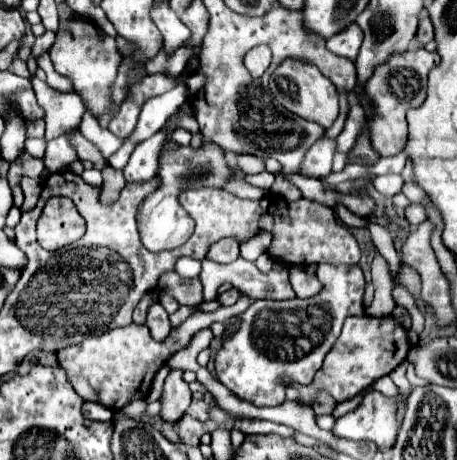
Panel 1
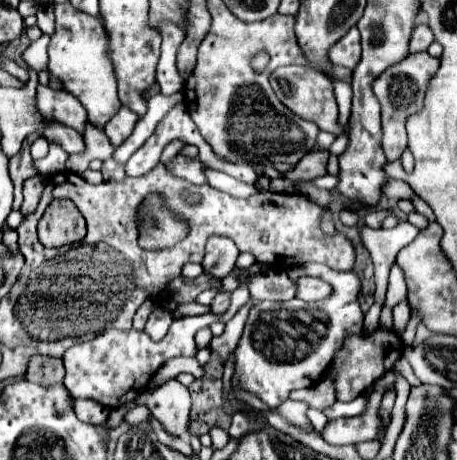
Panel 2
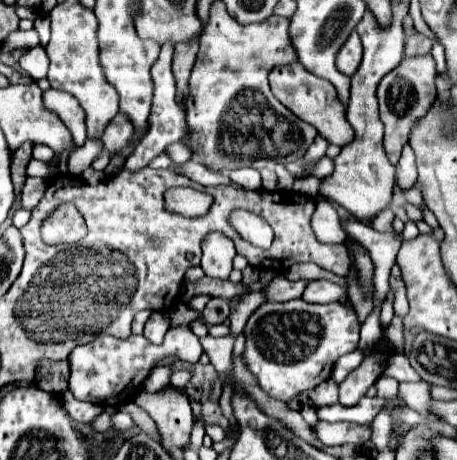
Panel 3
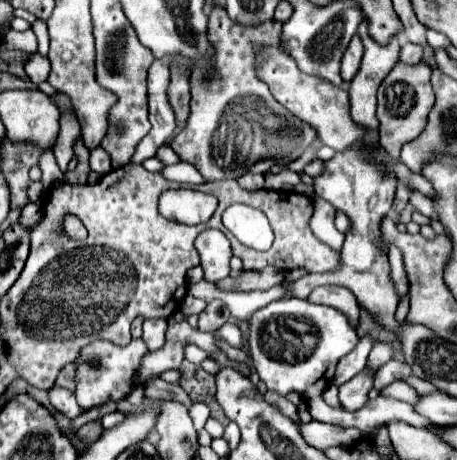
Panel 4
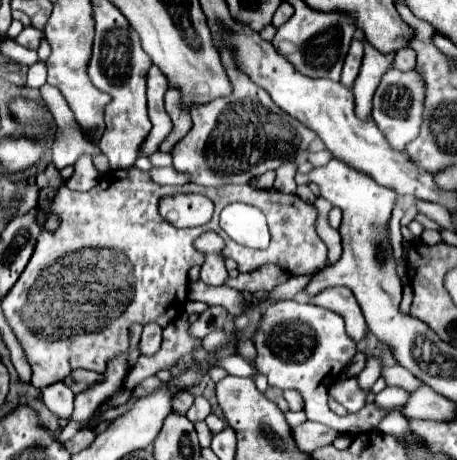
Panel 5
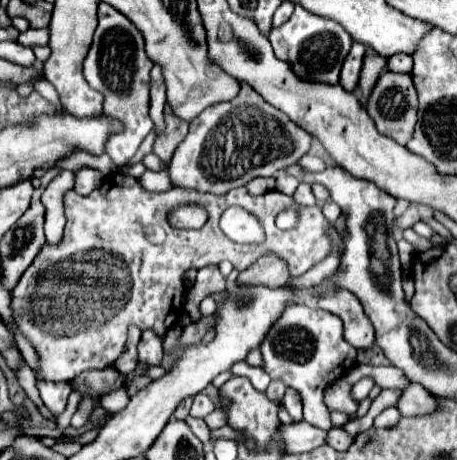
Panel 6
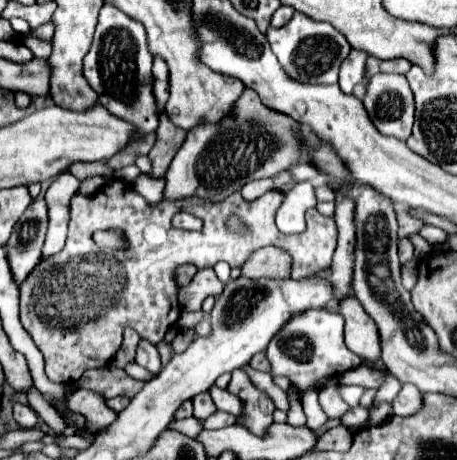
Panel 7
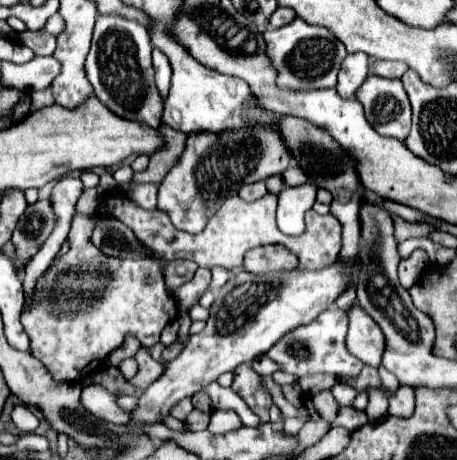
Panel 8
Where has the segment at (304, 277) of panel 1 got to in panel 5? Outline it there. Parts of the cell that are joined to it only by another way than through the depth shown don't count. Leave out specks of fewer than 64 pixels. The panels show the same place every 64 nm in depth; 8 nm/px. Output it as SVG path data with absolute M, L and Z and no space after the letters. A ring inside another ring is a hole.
M326 288L316 296L312 296L312 304L340 314L346 320L346 328L348 334L352 334L352 340L362 340L366 336L366 320L362 316L360 306L356 304L356 298L352 296L352 290Z

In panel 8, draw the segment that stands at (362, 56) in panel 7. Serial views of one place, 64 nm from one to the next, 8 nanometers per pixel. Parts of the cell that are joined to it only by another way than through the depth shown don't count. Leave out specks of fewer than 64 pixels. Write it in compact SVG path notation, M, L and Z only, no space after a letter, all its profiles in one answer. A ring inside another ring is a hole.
M364 52L348 54L342 68L340 68L336 90L340 92L340 96L352 98L354 92L366 80L366 76L368 76L368 56Z

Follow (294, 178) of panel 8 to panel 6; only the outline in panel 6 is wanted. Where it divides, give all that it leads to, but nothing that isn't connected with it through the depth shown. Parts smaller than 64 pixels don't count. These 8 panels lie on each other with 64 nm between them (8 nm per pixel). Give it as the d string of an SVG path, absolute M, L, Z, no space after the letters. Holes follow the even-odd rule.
M306 154L300 162L302 162L302 166L304 166L306 170L310 170L310 172L314 172L314 170L324 170L324 168L328 166L324 160L320 160L320 158L316 158L316 156L310 156L310 154Z

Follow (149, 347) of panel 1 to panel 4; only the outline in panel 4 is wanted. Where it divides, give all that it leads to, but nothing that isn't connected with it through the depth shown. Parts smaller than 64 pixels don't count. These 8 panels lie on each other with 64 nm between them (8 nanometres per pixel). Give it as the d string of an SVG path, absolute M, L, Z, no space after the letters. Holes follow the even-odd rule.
M132 338L130 344L120 346L110 340L96 340L80 350L82 364L76 366L76 400L84 410L90 410L94 406L106 404L106 402L120 402L128 398L128 394L134 390L134 382L142 364L142 358L148 354L148 346L142 338ZM186 344L184 346L184 360L192 362L192 364L200 364L204 358L208 358L208 354L202 348L198 348L196 344Z

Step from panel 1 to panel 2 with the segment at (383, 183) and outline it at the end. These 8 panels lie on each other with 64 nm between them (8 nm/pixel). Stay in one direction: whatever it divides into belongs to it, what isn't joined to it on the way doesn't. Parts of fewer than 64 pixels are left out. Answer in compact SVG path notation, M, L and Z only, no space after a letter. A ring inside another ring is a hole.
M388 178L388 184L382 186L382 192L386 198L394 198L394 200L412 196L412 188L404 180L394 180L394 178Z

